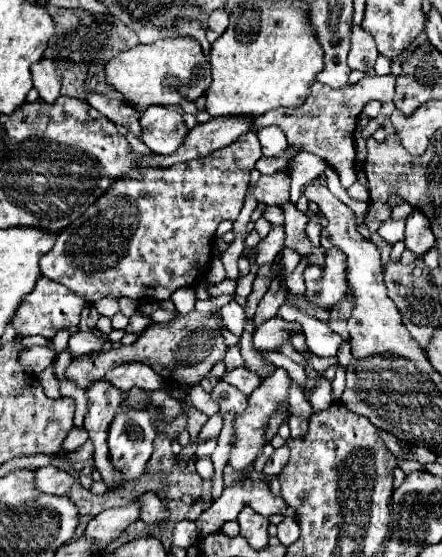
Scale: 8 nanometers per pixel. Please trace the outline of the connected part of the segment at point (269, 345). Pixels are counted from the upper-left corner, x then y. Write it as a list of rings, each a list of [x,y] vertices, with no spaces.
[[[273,316],[271,320],[265,320],[257,326],[253,332],[253,346],[259,352],[261,360],[269,364],[267,354],[269,352],[279,352],[279,346],[283,342],[291,342],[291,332],[301,332],[299,322],[287,322],[281,316]]]

